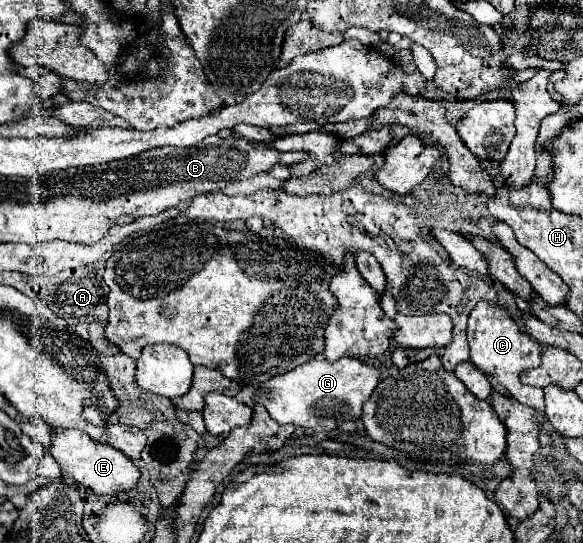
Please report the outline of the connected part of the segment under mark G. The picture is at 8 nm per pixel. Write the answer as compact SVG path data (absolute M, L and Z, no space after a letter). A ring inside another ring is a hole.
M341 357L335 363L325 359L311 359L297 369L263 383L259 387L259 395L269 415L281 425L293 423L295 427L335 431L337 423L361 417L361 407L371 397L379 381L381 371L355 357Z

